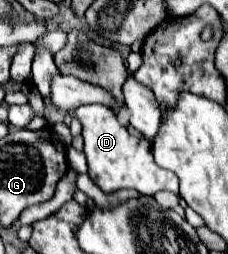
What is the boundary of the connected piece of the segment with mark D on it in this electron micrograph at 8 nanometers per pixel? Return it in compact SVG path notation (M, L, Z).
M89 104L89 106L79 106L71 110L69 114L83 124L89 178L103 192L115 192L121 188L133 188L147 196L153 196L159 190L179 192L177 176L155 164L153 154L151 154L151 144L147 140L139 140L131 136L127 128L117 122L117 116L113 110L109 110L103 104Z

